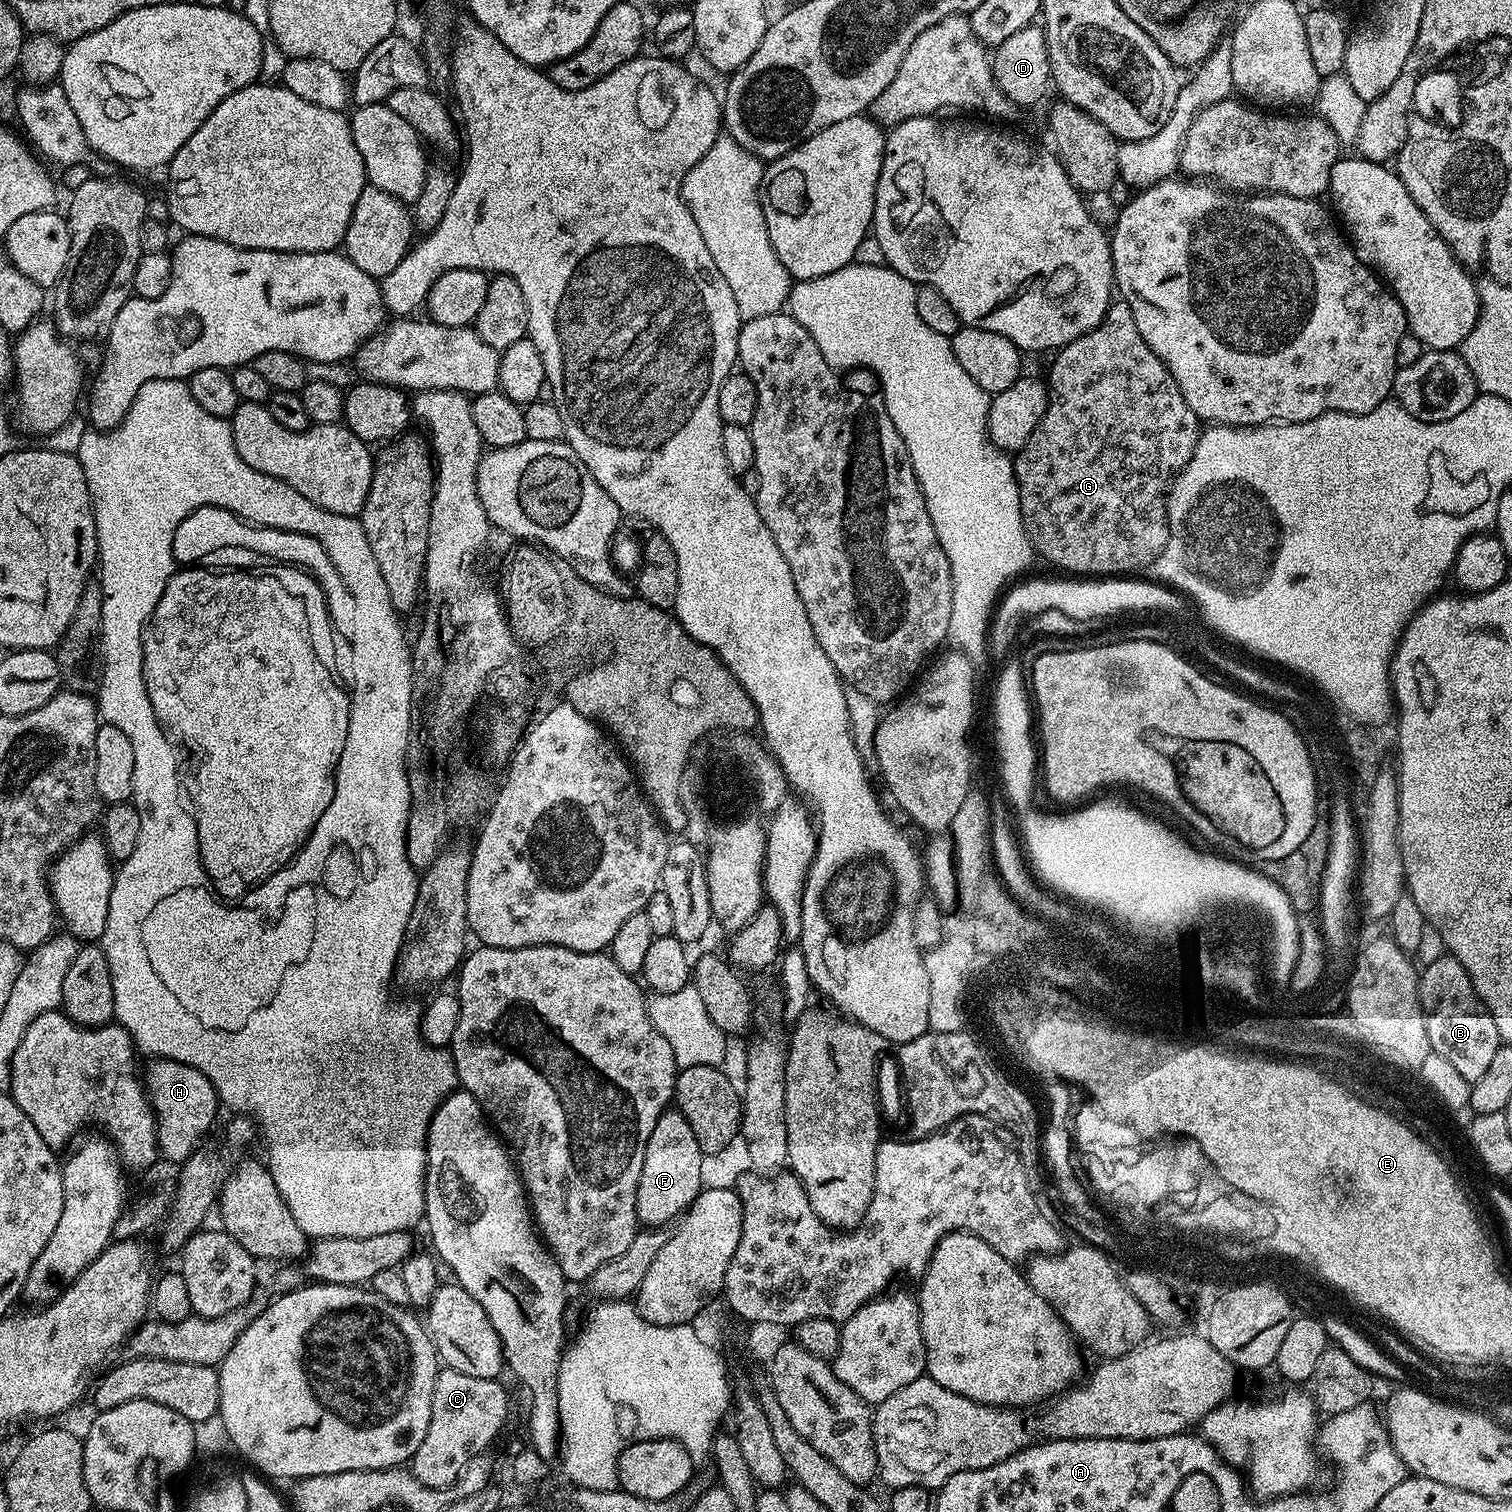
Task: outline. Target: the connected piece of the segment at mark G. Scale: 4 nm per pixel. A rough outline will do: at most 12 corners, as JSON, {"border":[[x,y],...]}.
{"border":[[1126,303],[1059,349],[1014,456],[1039,559],[1168,546],[1202,422]]}

